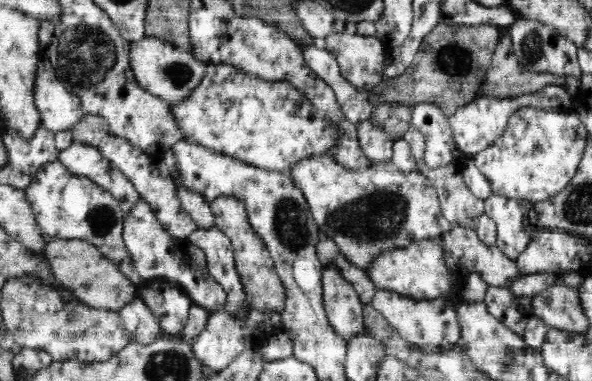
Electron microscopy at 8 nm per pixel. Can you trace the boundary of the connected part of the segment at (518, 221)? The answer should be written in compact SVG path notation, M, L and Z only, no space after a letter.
M491 193L489 199L485 199L485 214L495 221L497 225L496 247L503 254L507 254L511 260L516 260L518 255L523 253L531 243L532 238L544 228L538 220L537 211L531 202L524 200L507 199Z

